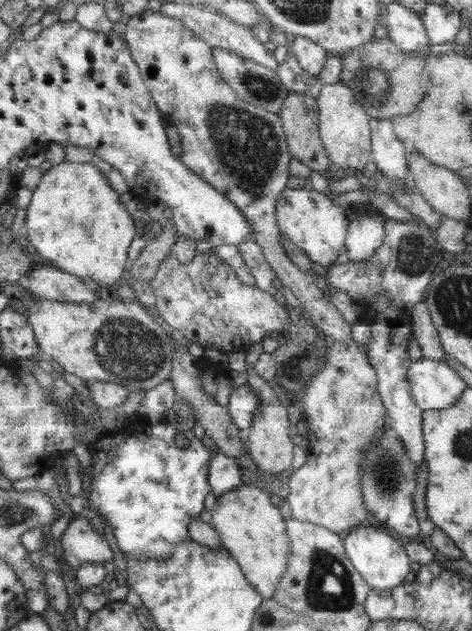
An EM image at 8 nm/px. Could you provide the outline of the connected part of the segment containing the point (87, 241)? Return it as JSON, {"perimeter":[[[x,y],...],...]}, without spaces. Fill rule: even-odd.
{"perimeter":[[[64,161],[58,165],[52,166],[47,172],[45,172],[40,185],[38,185],[38,187],[33,191],[33,200],[26,208],[24,222],[27,227],[27,240],[29,241],[30,247],[41,261],[74,274],[76,277],[81,278],[90,285],[93,284],[93,282],[90,283],[91,280],[97,281],[100,287],[100,292],[105,294],[111,294],[111,290],[115,287],[115,284],[120,277],[124,275],[124,271],[126,271],[126,268],[128,268],[127,266],[131,263],[128,260],[128,249],[130,249],[130,245],[132,245],[132,241],[134,241],[134,237],[137,235],[134,218],[132,218],[130,213],[126,211],[126,207],[122,205],[120,194],[116,193],[116,191],[110,187],[110,183],[108,183],[106,177],[104,177],[104,175],[100,173],[100,169],[94,167],[92,163],[68,163]]]}

